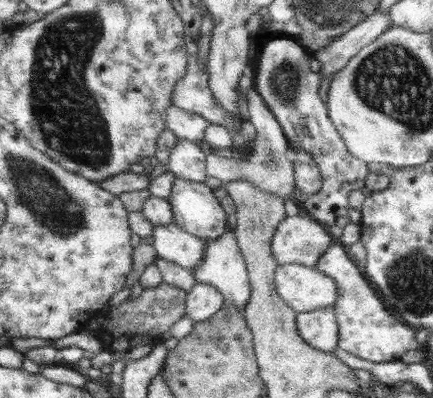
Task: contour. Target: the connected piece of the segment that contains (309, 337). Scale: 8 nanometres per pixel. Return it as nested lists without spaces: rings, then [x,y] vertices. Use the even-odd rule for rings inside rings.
[[[330,307],[295,313],[295,326],[300,339],[318,352],[334,356],[338,350],[337,324]]]

